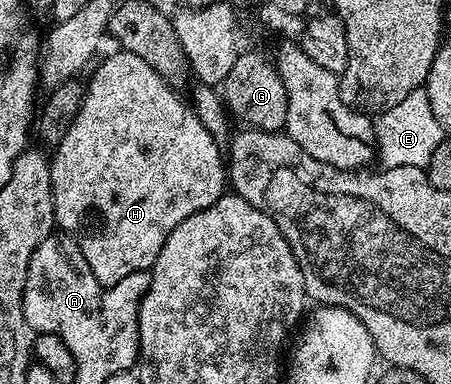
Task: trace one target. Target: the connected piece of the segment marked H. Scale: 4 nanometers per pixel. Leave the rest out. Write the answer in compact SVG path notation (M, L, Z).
M115 52L93 71L92 78L87 78L84 98L78 115L70 123L64 138L54 146L53 153L56 154L51 154L50 157L56 225L78 243L86 263L90 263L90 271L94 275L94 279L98 279L98 283L105 287L117 285L122 280L122 275L134 275L151 270L152 265L158 259L158 251L162 251L162 243L166 243L170 231L174 231L174 227L178 227L178 223L182 223L182 219L190 219L190 215L210 207L226 193L226 157L222 152L222 146L216 143L209 131L203 127L193 106L185 98L184 102L176 94L179 92L164 81L162 75L158 75L158 71L154 71L154 67L150 67L150 63L146 63L146 59L138 59L138 55L133 53Z

